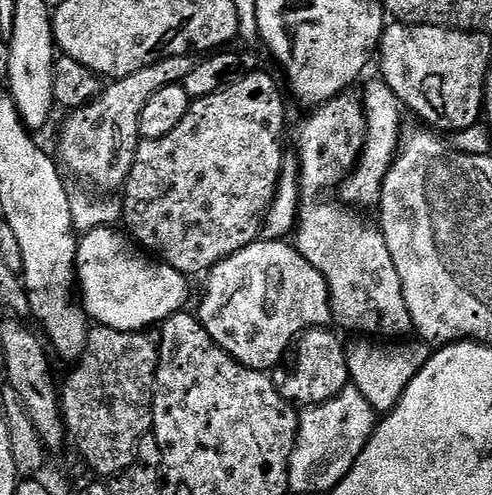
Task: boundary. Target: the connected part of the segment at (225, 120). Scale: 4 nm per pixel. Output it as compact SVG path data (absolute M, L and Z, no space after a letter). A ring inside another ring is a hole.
M248 72L243 78L236 80L236 84L232 84L212 96L193 99L188 108L188 116L184 116L184 120L180 120L180 125L177 128L172 128L172 132L168 132L168 136L139 141L138 151L132 164L132 172L126 178L124 187L126 198L121 199L122 212L120 218L123 223L126 221L127 227L125 226L125 229L128 231L129 237L141 249L153 255L155 259L167 262L172 268L176 268L181 274L187 276L193 276L193 274L205 275L216 263L222 262L228 256L232 256L243 250L244 247L259 241L264 230L266 214L270 211L270 206L274 202L274 189L276 189L280 180L284 161L282 133L285 130L286 106L282 103L282 94L278 91L278 86L274 83L274 78L270 74Z

